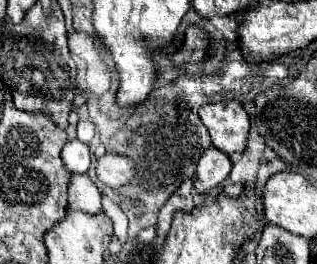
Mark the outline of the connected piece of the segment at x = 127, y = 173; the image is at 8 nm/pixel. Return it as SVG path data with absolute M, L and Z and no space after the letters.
M105 154L97 160L97 176L109 188L119 188L135 178L135 164L123 154Z

